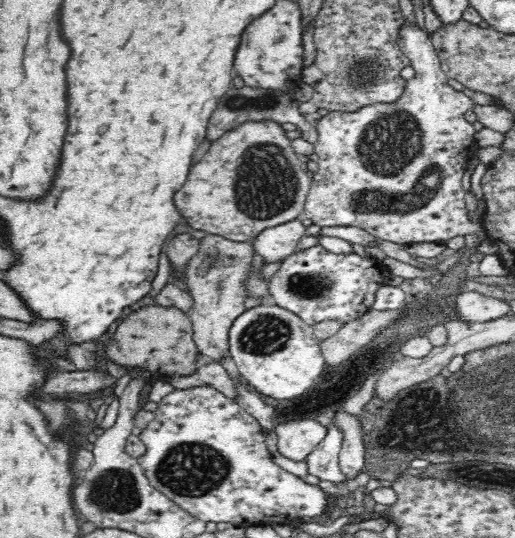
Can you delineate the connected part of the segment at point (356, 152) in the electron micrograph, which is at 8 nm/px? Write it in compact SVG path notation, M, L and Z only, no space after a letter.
M405 21L403 27L401 27L401 31L399 31L397 42L399 42L403 54L410 60L410 66L415 70L415 76L406 81L405 92L396 103L377 103L353 112L329 112L317 123L316 127L319 139L314 143L314 153L318 155L318 171L311 178L312 185L304 205L303 216L311 219L312 224L319 225L319 227L335 227L335 225L347 227L347 225L351 225L351 227L365 229L367 233L371 233L371 235L374 235L378 239L385 239L385 241L392 241L403 246L414 243L445 243L449 239L457 237L457 235L467 235L470 233L477 234L483 240L489 240L490 237L488 237L488 233L482 226L481 221L475 223L469 218L469 211L465 203L466 192L463 190L463 185L461 184L461 177L467 171L467 159L473 158L476 155L476 150L479 148L478 143L475 141L476 131L473 125L464 117L465 112L474 107L474 103L467 95L455 91L455 89L452 89L448 85L448 78L442 71L441 61L429 33L427 34L427 32L419 28L417 24L412 25Z

